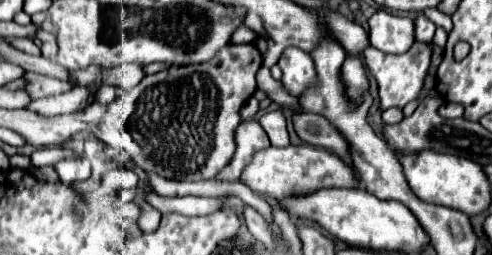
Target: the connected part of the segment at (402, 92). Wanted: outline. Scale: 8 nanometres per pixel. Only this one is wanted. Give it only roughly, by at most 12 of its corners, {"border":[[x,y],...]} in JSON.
{"border":[[372,46],[362,62],[382,110],[422,98],[432,46],[404,54]]}

